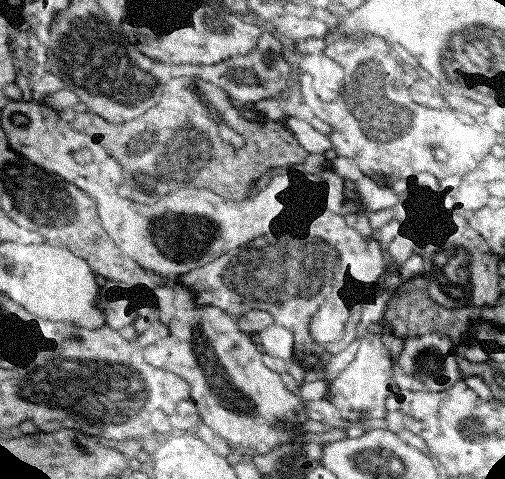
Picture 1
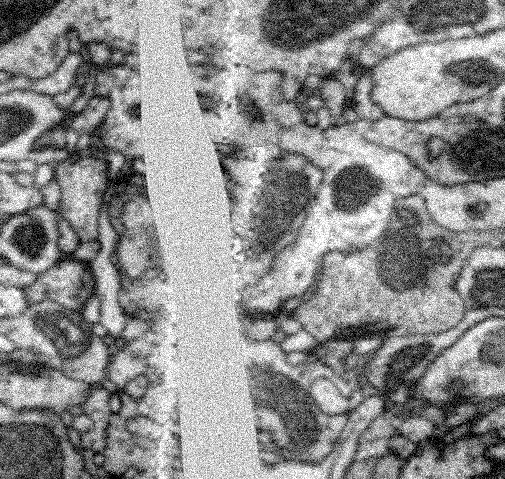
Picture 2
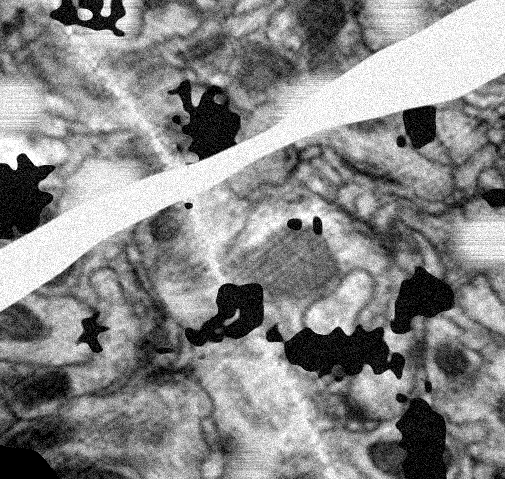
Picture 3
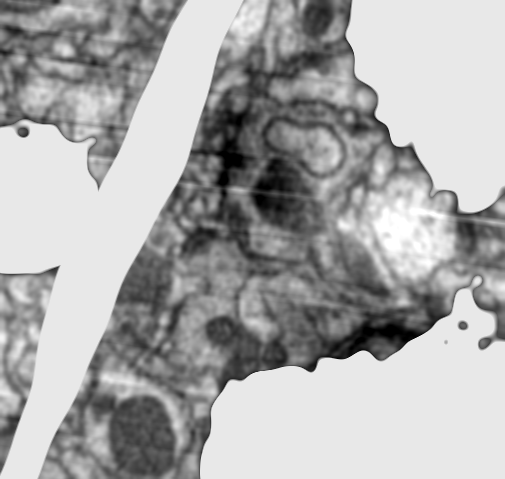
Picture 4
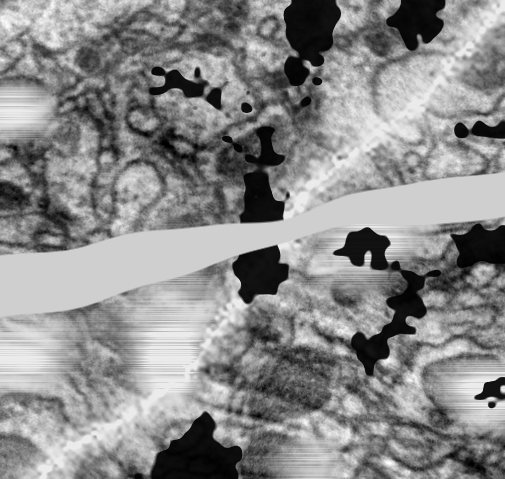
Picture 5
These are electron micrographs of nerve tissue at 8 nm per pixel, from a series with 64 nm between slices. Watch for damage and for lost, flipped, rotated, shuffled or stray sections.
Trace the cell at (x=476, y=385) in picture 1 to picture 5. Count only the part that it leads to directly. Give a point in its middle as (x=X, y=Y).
(x=14, y=230)

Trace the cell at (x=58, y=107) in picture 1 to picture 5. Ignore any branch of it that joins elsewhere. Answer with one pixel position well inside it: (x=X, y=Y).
(x=467, y=298)

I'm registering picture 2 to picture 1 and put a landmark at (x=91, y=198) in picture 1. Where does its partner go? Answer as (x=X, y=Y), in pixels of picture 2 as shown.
(x=441, y=178)

